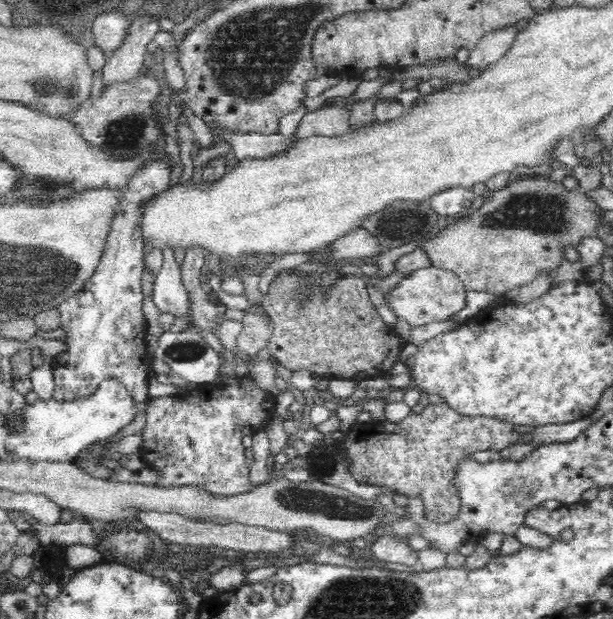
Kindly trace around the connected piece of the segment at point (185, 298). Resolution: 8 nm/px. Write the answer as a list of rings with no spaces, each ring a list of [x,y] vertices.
[[[165,248],[162,253],[163,267],[153,282],[152,299],[162,313],[168,312],[175,318],[181,318],[191,307],[189,291],[182,284],[182,272],[173,257],[173,249]]]

